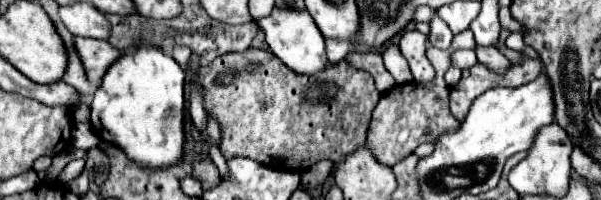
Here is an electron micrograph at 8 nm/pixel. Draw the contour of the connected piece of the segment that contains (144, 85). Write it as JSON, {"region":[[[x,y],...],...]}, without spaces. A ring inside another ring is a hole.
{"region":[[[135,43],[133,55],[121,55],[103,75],[101,87],[93,95],[91,103],[91,125],[95,133],[101,137],[101,141],[113,143],[119,149],[127,153],[129,159],[135,159],[141,167],[171,167],[179,163],[181,149],[183,149],[183,81],[185,71],[181,65],[165,55],[159,47],[153,47],[149,43]]]}

